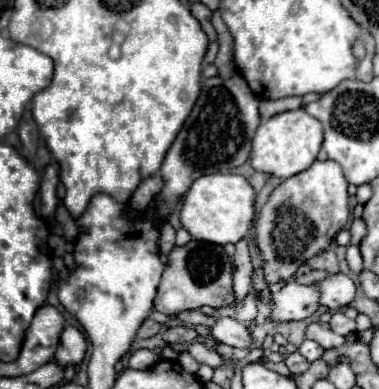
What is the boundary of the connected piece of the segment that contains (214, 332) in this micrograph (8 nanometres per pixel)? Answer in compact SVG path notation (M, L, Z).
M227 316L215 318L215 324L209 326L209 334L217 342L227 344L227 346L235 346L235 348L247 348L251 342L247 328L241 322L237 322L235 318L227 318Z

